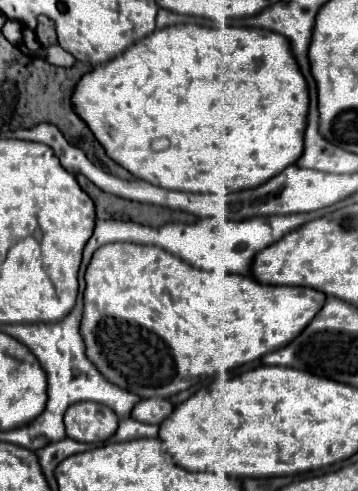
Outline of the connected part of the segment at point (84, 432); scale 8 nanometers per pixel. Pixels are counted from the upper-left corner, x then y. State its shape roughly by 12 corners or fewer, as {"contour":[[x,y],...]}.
{"contour":[[78,402],[68,408],[68,438],[98,444],[118,430],[108,406]]}

